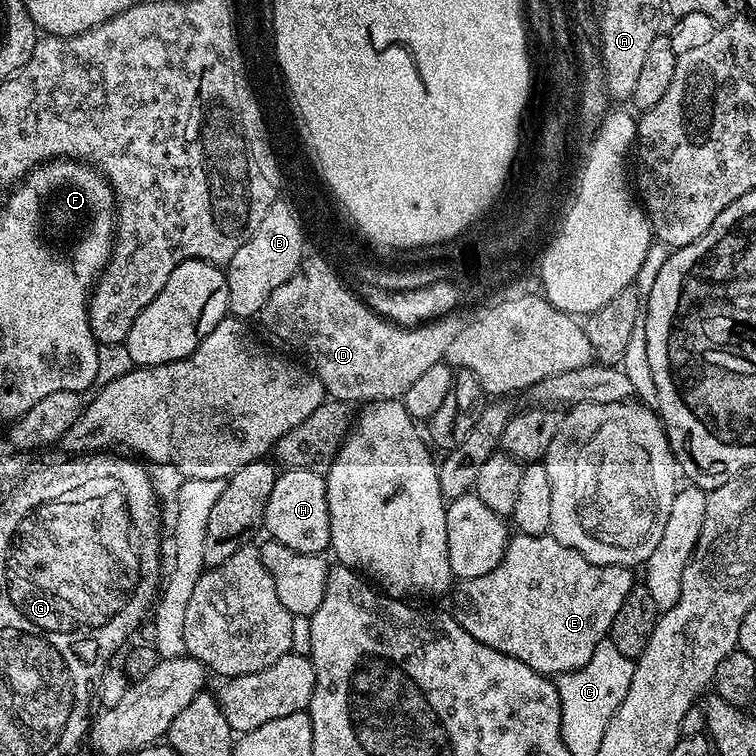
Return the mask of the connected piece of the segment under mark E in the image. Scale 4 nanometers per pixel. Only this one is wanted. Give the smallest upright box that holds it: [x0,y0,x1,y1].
[450,534,634,678]

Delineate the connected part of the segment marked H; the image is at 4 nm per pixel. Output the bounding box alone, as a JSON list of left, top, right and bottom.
[263,468,330,556]

